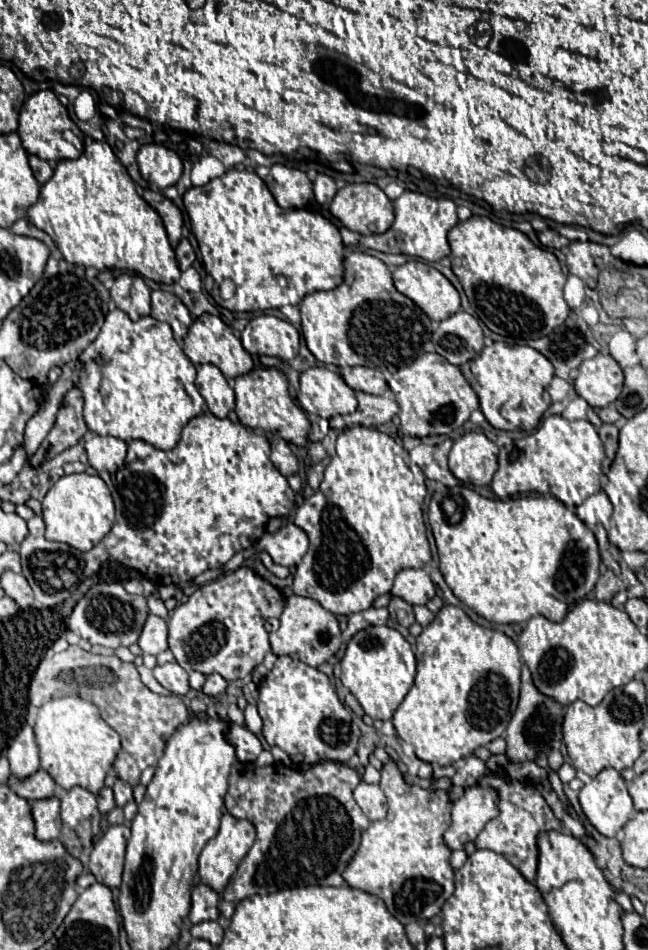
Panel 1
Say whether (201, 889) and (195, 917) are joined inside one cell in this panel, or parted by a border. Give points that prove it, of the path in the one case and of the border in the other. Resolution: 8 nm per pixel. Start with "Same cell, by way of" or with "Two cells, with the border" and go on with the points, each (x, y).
Same cell, by way of (201, 902)

